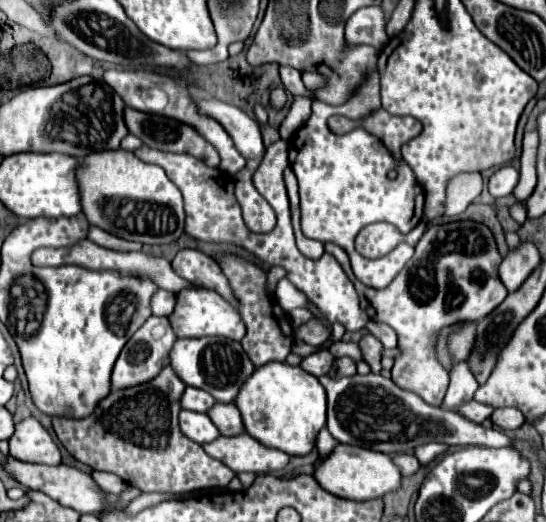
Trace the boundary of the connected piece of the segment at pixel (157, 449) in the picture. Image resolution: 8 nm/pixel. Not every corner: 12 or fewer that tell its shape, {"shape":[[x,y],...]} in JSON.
{"shape":[[172,366],[112,390],[62,446],[144,492],[226,488],[234,472],[178,428]]}

